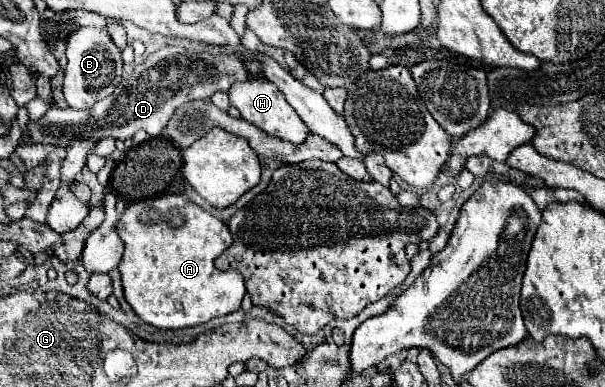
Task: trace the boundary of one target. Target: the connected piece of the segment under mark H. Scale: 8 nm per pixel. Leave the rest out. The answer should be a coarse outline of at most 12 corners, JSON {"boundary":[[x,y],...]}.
{"boundary":[[265,78],[235,82],[231,104],[271,136],[309,134],[283,92]]}

